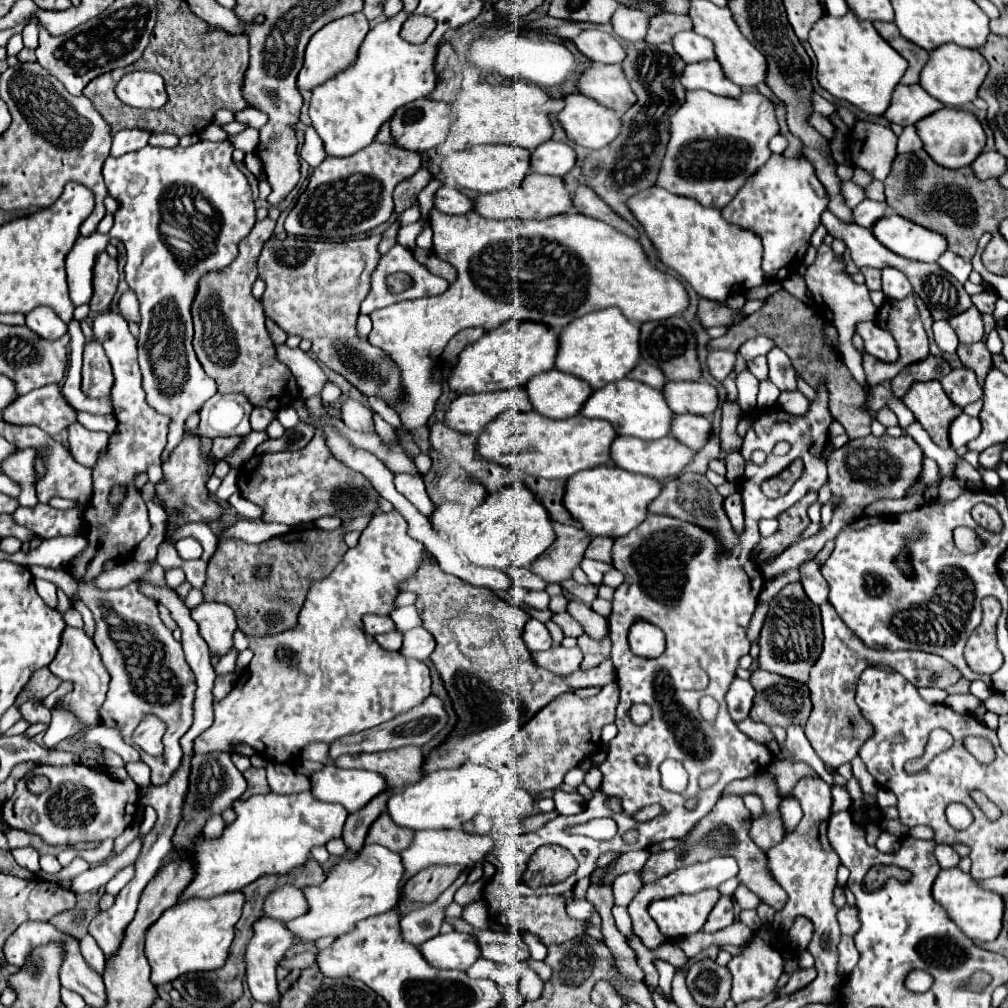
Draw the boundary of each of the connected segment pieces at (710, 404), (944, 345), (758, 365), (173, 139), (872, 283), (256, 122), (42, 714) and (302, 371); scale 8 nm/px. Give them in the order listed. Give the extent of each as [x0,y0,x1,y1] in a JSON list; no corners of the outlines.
[[664,380,718,416],[932,320,958,352],[748,356,768,380],[148,133,179,148],[860,268,882,290],[236,108,268,128],[18,698,50,724],[276,344,328,398]]

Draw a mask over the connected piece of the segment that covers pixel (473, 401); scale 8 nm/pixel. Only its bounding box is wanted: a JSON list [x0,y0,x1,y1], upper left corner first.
[446,388,532,434]

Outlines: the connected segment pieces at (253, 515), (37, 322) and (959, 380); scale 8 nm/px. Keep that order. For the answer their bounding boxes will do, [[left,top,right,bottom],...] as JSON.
[[228,492,262,520],[26,306,66,340],[940,368,982,408]]

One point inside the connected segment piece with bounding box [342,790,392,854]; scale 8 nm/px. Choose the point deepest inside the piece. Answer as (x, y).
(356, 827)

